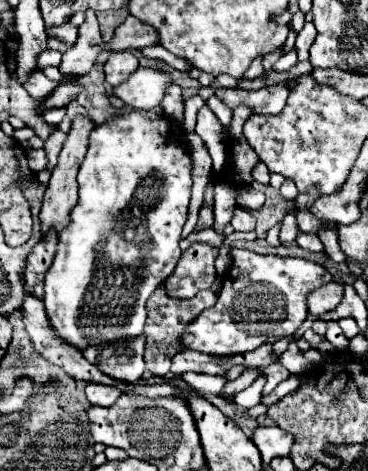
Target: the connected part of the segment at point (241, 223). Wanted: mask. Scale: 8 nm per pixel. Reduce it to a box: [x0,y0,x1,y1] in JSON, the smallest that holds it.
[231,207,255,231]

